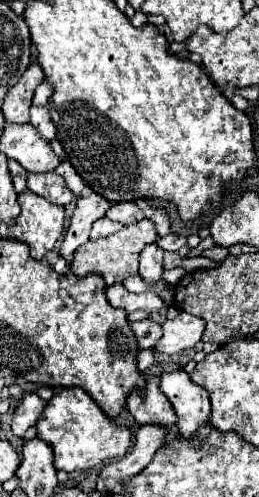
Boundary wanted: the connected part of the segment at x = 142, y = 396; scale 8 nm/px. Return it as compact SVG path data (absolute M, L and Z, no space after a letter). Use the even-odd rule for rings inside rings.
M145 374L145 388L135 388L127 396L127 408L137 420L137 424L161 424L169 428L167 442L179 438L177 424L175 424L175 410L171 408L171 402L163 396L159 390L159 376L157 374Z

